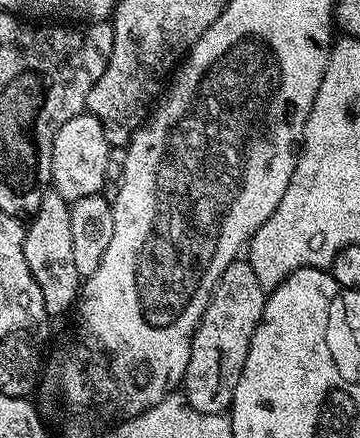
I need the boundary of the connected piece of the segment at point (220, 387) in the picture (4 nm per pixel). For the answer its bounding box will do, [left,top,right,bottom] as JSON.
[182,259,266,414]

